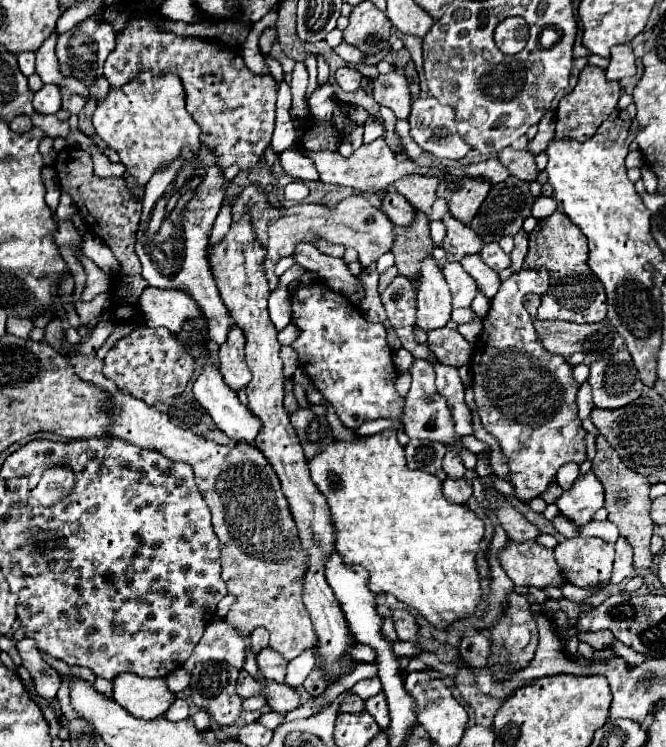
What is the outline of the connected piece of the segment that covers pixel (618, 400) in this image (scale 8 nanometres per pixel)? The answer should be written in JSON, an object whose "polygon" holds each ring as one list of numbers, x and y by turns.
{"polygon":[[620,348,608,360,590,364,588,384,592,386,594,404,598,408,622,408,642,394,640,374,626,348]]}

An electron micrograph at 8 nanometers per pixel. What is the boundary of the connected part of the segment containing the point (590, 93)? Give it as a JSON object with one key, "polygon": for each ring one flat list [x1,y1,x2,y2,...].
{"polygon":[[586,66,580,72,576,88,558,102,558,108,556,108,556,136,558,138,574,138,574,140,584,142,610,116,610,112,618,104,618,98,620,98,620,84,608,80,604,76,602,68]]}

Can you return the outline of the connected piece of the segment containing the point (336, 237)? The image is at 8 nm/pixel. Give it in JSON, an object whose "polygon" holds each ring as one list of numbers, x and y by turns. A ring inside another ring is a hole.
{"polygon":[[250,186,234,202,232,222,242,220,244,214,250,216,250,220,252,220,256,242,262,248,266,248,266,258,262,262,262,268,266,272,266,278,268,278,272,290,278,282,278,276,274,274,276,262,282,256,290,256,296,250,296,246,302,242,316,246,316,242,324,240,330,244,342,244,342,246,354,248,358,252,362,268,368,268,370,264,374,264,384,252,388,252,392,248,392,242,394,242,394,232,392,232,394,224,388,220,388,216,382,210,374,208,364,196,344,198,336,208,326,208,326,206,308,204,308,202,290,206,290,208,272,208,266,200,266,194,260,192,260,188],[254,196,260,196,260,200]]}

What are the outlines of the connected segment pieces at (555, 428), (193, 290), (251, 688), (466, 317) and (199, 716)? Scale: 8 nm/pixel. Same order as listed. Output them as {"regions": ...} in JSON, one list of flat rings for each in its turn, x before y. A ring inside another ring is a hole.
{"regions":[[[546,268,520,270,504,280,498,294,490,300,490,310,480,334,480,350,472,362,472,390,478,416,486,432,498,440,508,460,508,482,522,502,542,494,548,484,556,480,554,476,562,464,570,460,580,464,586,458,582,424,576,416,574,400,578,382,572,378,572,368,568,374,568,364,562,356,552,356,542,348,532,326,532,316,524,308,524,298,528,294,546,294,546,290],[492,374,500,378,498,386,494,386,494,380,488,380]],[[202,146,198,154,184,150,180,160,174,160,172,166,160,170,154,180,148,182,142,200,142,220,136,232,136,254,142,262,142,278,148,282,148,286,162,290,182,290,192,296,206,320,208,338,216,344,226,342,230,314,212,278,206,246,212,224,224,200,224,184,226,178,218,166,214,166,214,154,210,154,206,146],[166,202,178,202,178,210,172,210],[154,212,158,212,158,220,152,220]],[[240,670,240,676,238,676,238,694,242,698,250,698,250,696,256,696,264,690,266,686,262,682,258,682,254,676,250,676,246,670]],[[454,308,452,310,452,320,456,324,468,324,468,322,474,322,478,316,472,308]],[[199,711,199,712,195,713,192,716,192,718,193,718,193,721,194,721,196,728,199,731,211,730,212,729,212,726,211,726,212,721,209,717,208,712]]]}

